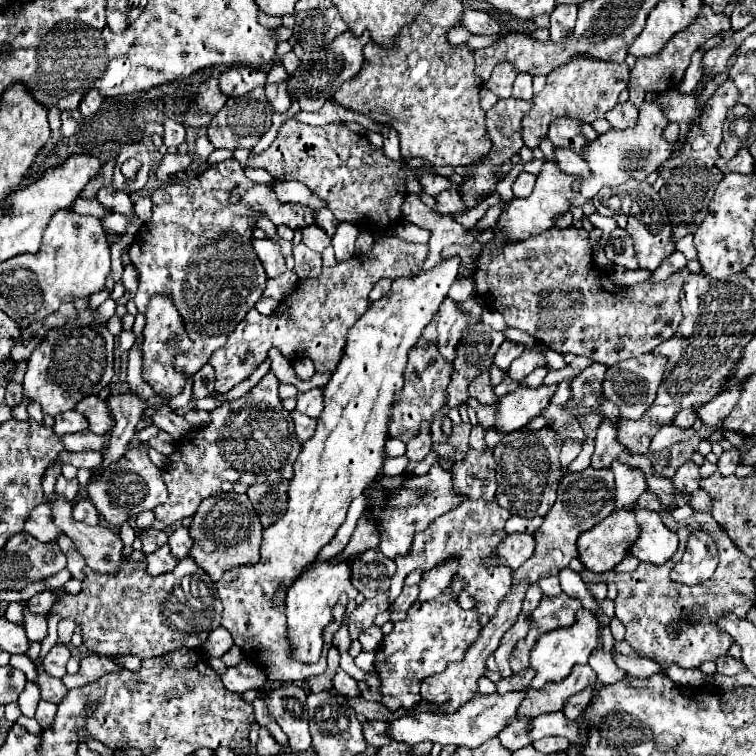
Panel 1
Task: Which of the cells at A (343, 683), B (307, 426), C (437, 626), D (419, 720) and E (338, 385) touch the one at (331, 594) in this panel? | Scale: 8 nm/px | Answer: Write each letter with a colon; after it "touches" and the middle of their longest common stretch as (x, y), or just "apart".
A: apart
B: apart
C: apart
D: apart
E: touches (290, 642)

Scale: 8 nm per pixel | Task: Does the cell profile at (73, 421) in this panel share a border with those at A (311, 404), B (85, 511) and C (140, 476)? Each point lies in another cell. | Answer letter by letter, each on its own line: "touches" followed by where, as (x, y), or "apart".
A: apart
B: apart
C: apart

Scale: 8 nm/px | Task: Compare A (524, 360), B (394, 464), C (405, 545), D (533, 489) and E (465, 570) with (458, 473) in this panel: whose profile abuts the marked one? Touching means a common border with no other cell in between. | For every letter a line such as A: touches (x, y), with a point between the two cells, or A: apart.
A: apart
B: apart
C: touches (453, 489)
D: touches (495, 474)
E: touches (479, 499)

